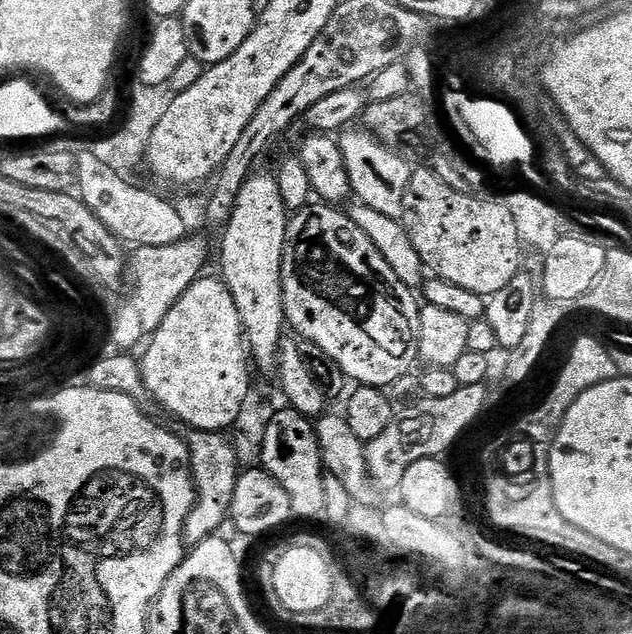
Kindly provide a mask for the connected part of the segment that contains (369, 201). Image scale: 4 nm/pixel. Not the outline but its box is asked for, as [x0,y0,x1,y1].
[338,128,412,219]

